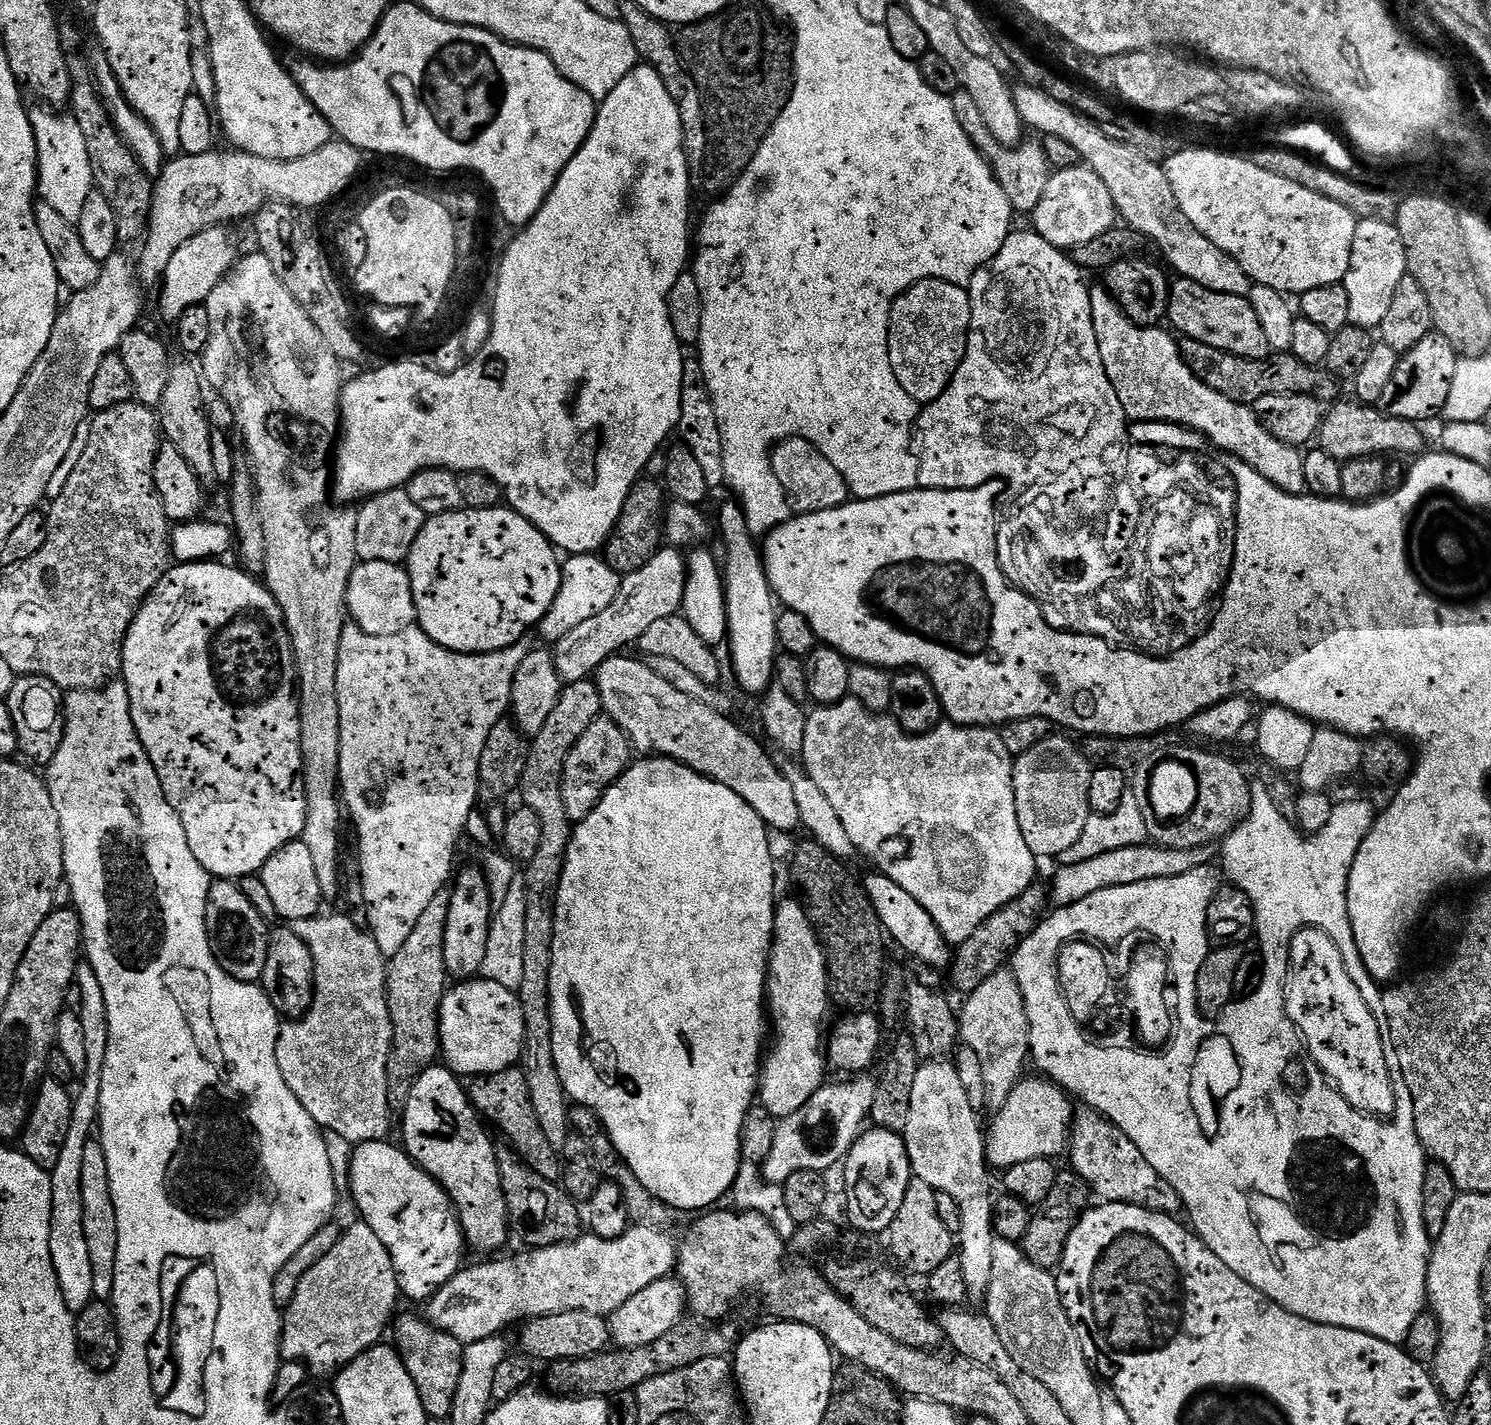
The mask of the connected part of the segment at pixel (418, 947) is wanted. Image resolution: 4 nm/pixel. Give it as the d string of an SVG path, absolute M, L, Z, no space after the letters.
M451 891L434 894L430 906L418 918L414 930L401 939L400 949L387 961L388 1005L392 1023L392 1053L388 1059L386 1086L393 1109L403 1109L414 1082L437 1063L440 1051L440 1004L450 987L446 970L446 918L450 918Z

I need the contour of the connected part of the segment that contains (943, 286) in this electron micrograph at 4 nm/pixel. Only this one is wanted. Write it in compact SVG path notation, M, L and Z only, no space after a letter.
M919 280L894 302L888 323L888 353L894 378L923 406L948 388L968 349L970 298L967 287L945 280Z

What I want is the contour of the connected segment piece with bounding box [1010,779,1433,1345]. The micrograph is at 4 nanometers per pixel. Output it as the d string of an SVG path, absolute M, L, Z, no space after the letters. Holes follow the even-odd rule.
M1253 779L1250 782L1250 786L1251 808L1248 811L1247 818L1245 818L1239 826L1237 826L1235 830L1228 835L1228 837L1225 837L1222 844L1222 847L1224 848L1223 850L1220 850L1220 854L1221 857L1222 854L1224 856L1224 868L1229 878L1227 881L1231 885L1243 890L1255 906L1258 940L1260 936L1260 948L1258 948L1258 952L1259 955L1264 957L1264 977L1262 978L1262 986L1258 986L1258 990L1254 994L1250 994L1243 998L1233 999L1232 1003L1220 1013L1218 1018L1205 1018L1200 1011L1199 1004L1196 1003L1196 979L1198 978L1198 970L1210 951L1208 907L1210 906L1210 902L1214 898L1214 894L1218 887L1218 881L1216 881L1215 874L1211 872L1211 867L1207 866L1192 869L1188 873L1178 874L1177 877L1154 878L1153 880L1134 882L1132 885L1106 887L1098 890L1096 893L1090 894L1086 898L1082 898L1081 901L1074 902L1070 906L1055 909L1054 915L1056 916L1050 916L1050 914L1045 915L1030 935L1021 941L1020 947L1011 957L1010 967L1012 971L1015 972L1018 982L1020 983L1020 989L1024 995L1024 1001L1026 1002L1026 1014L1028 1015L1028 1021L1030 1022L1030 1046L1032 1047L1030 1056L1034 1061L1034 1064L1036 1060L1037 1066L1044 1071L1041 1073L1043 1073L1047 1079L1051 1080L1053 1084L1060 1085L1065 1092L1071 1094L1073 1097L1081 1096L1089 1107L1095 1109L1096 1112L1101 1112L1107 1120L1111 1121L1111 1123L1116 1125L1116 1127L1121 1128L1126 1134L1126 1138L1130 1138L1130 1142L1134 1142L1134 1146L1138 1146L1138 1150L1142 1150L1142 1158L1146 1158L1146 1162L1150 1162L1150 1166L1154 1166L1154 1170L1158 1170L1160 1176L1166 1178L1166 1182L1170 1182L1170 1186L1174 1186L1174 1190L1179 1194L1181 1201L1186 1205L1186 1208L1189 1208L1188 1216L1192 1219L1190 1224L1196 1235L1199 1236L1200 1241L1203 1242L1210 1250L1214 1250L1214 1254L1218 1254L1218 1258L1222 1258L1222 1262L1226 1262L1226 1266L1230 1266L1230 1270L1234 1270L1234 1274L1238 1274L1243 1280L1250 1282L1250 1286L1254 1286L1259 1292L1269 1296L1274 1303L1280 1304L1282 1307L1288 1309L1288 1311L1296 1313L1297 1316L1304 1316L1307 1320L1312 1320L1316 1324L1342 1326L1343 1328L1349 1328L1350 1330L1365 1332L1374 1338L1382 1338L1391 1344L1403 1345L1405 1341L1407 1341L1410 1326L1414 1326L1414 1318L1418 1318L1421 1312L1425 1311L1426 1308L1426 1301L1428 1299L1428 1259L1432 1257L1433 1245L1433 1241L1428 1235L1428 1227L1424 1221L1424 1211L1422 1210L1422 1178L1424 1177L1424 1170L1426 1167L1426 1153L1420 1144L1420 1139L1418 1138L1416 1127L1414 1126L1414 1098L1410 1092L1410 1086L1402 1078L1396 1080L1396 1110L1394 1113L1394 1121L1396 1120L1396 1124L1388 1124L1392 1122L1385 1122L1383 1119L1368 1115L1367 1112L1359 1112L1359 1110L1352 1106L1348 1099L1344 1097L1337 1088L1329 1083L1324 1073L1321 1072L1320 1067L1317 1066L1312 1057L1308 1055L1306 1045L1304 1043L1304 1037L1301 1036L1298 1029L1294 1026L1294 1022L1290 1022L1290 1018L1286 1014L1286 1002L1284 1001L1284 989L1288 982L1288 969L1290 967L1290 949L1292 947L1292 940L1296 936L1296 933L1299 932L1301 928L1307 928L1309 926L1320 928L1323 932L1331 932L1333 934L1341 934L1340 932L1347 933L1349 931L1348 909L1346 905L1348 902L1350 870L1354 866L1354 858L1358 854L1358 850L1362 846L1362 842L1368 837L1368 831L1372 828L1374 811L1372 812L1371 806L1364 800L1348 800L1345 804L1337 803L1330 814L1330 822L1326 822L1326 826L1322 826L1322 830L1320 832L1315 834L1305 834L1303 831L1297 830L1295 823L1289 817L1287 819L1280 812L1279 808L1274 804L1269 788L1262 781ZM1128 928L1152 928L1152 932L1156 932L1156 936L1164 936L1164 940L1168 940L1172 956L1172 966L1174 966L1174 972L1170 974L1170 978L1176 978L1176 984L1180 984L1180 1006L1182 1006L1182 1004L1184 1004L1184 1006L1182 1006L1182 1010L1180 1010L1180 1016L1176 1018L1176 1020L1178 1020L1178 1026L1176 1026L1176 1028L1170 1028L1168 1036L1166 1036L1162 1042L1154 1042L1154 1044L1152 1044L1152 1042L1148 1042L1148 1040L1144 1040L1144 1038L1132 1038L1132 1044L1112 1044L1112 1052L1100 1052L1100 1048L1088 1048L1088 1044L1084 1044L1084 1040L1080 1040L1080 1032L1076 1032L1076 1024L1072 1024L1072 1016L1068 1016L1068 1008L1064 1007L1064 1000L1060 999L1060 992L1056 992L1056 968L1052 968L1052 960L1056 960L1056 948L1060 948L1060 940L1068 940L1068 936L1076 936L1076 933L1078 932L1086 932L1092 936L1120 936L1120 932L1128 932ZM1146 1042L1148 1042L1148 1044L1150 1044L1150 1048L1152 1048L1152 1050L1156 1050L1156 1052L1170 1052L1172 1048L1176 1048L1181 1054L1183 1054L1183 1056L1181 1058L1171 1060L1170 1062L1158 1062L1157 1059L1148 1057L1148 1054L1146 1054Z

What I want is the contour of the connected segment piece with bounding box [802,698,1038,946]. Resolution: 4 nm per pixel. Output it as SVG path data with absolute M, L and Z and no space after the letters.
M845 698L836 704L826 704L813 707L807 713L805 746L802 751L802 767L811 776L814 782L818 782L818 790L830 798L830 806L834 806L834 814L842 818L842 826L846 826L846 834L850 834L850 842L856 850L864 852L880 852L887 840L908 840L908 856L900 860L904 868L891 873L892 880L910 898L918 898L922 910L934 918L934 926L943 934L944 940L950 946L959 946L996 911L1002 910L1008 903L1014 902L1019 896L1034 884L1037 879L1036 864L1038 857L1026 846L1026 838L1022 838L1022 826L1018 826L1018 810L1014 798L1014 778L1012 766L1014 757L1006 750L1006 742L1002 742L999 731L992 726L965 726L951 722L941 722L928 732L913 734L905 732L901 724L896 721L895 715L883 712L871 712L864 707L861 700Z

